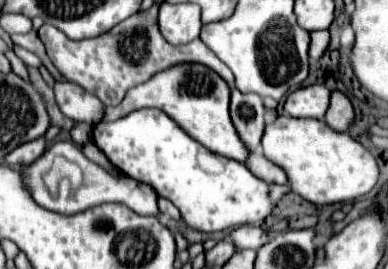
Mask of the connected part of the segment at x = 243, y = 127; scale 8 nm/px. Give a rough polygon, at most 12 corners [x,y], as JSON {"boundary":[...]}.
{"boundary":[[232,89],[230,117],[250,151],[260,149],[266,107]]}

